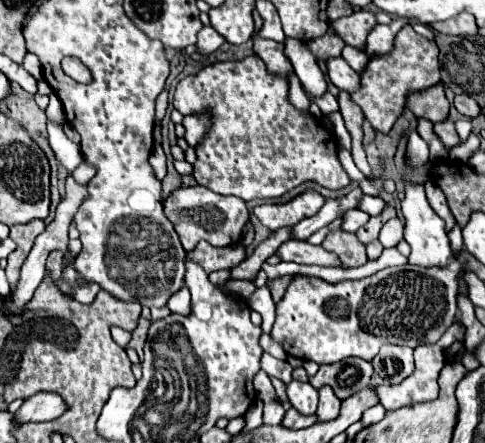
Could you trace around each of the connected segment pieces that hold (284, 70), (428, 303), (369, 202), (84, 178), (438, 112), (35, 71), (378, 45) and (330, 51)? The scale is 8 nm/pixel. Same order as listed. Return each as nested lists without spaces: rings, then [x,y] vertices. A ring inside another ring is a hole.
[[[257,10],[253,11],[253,18],[255,23],[254,34],[252,34],[252,42],[254,42],[254,52],[260,54],[260,58],[264,60],[266,68],[274,74],[282,74],[282,76],[288,76],[288,72],[292,70],[290,62],[286,62],[286,56],[284,56],[284,44],[278,44],[278,42],[270,42],[270,40],[264,40],[260,38],[258,32],[262,27],[263,20],[260,18]]]
[[[450,262],[446,270],[438,270],[438,276],[418,276],[418,266],[410,264],[384,268],[364,280],[344,280],[336,284],[320,278],[294,276],[286,288],[284,298],[276,304],[272,338],[282,344],[288,356],[300,360],[314,360],[316,364],[332,364],[350,356],[372,360],[384,344],[402,344],[410,348],[416,348],[418,344],[432,344],[446,332],[446,328],[456,318],[458,280],[464,272],[464,262]]]
[[[362,196],[362,202],[358,204],[358,210],[364,210],[366,214],[374,216],[380,214],[384,210],[384,200],[382,198],[374,198],[374,196]]]
[[[85,161],[72,172],[72,176],[80,184],[88,183],[95,174],[96,169]]]
[[[436,84],[434,88],[424,90],[424,92],[410,94],[406,106],[414,112],[414,116],[426,118],[432,124],[444,122],[448,118],[448,110],[450,110],[450,104],[444,96],[444,86],[442,84]]]
[[[28,52],[26,56],[24,56],[24,60],[22,60],[22,66],[34,76],[34,78],[42,78],[42,68],[40,68],[40,60],[38,60],[38,56],[36,54],[32,54],[32,52]]]
[[[394,18],[390,24],[378,24],[378,26],[374,26],[374,30],[368,34],[368,40],[366,40],[366,54],[368,56],[388,54],[392,50],[394,36],[408,22],[410,22],[410,18]]]
[[[328,28],[328,32],[324,36],[318,36],[314,40],[308,42],[310,48],[312,48],[312,54],[318,58],[318,60],[326,60],[326,58],[334,58],[334,56],[340,56],[342,48],[344,48],[344,42],[342,38],[336,34],[332,34],[332,28]]]

